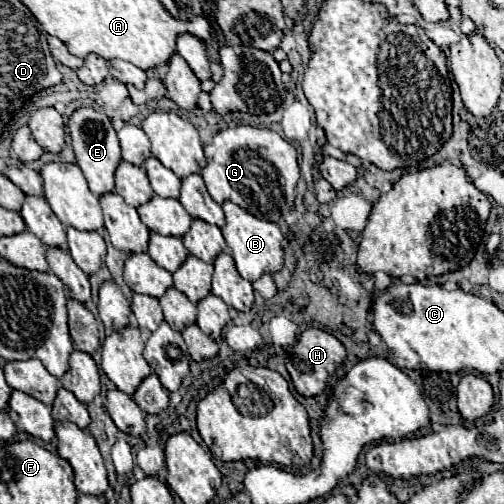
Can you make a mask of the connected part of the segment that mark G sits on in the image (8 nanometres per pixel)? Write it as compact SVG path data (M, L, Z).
M233 126L219 130L209 144L205 144L207 164L201 170L205 186L223 204L231 200L251 212L253 216L279 222L285 212L293 208L295 184L299 180L299 164L295 146L265 126Z

